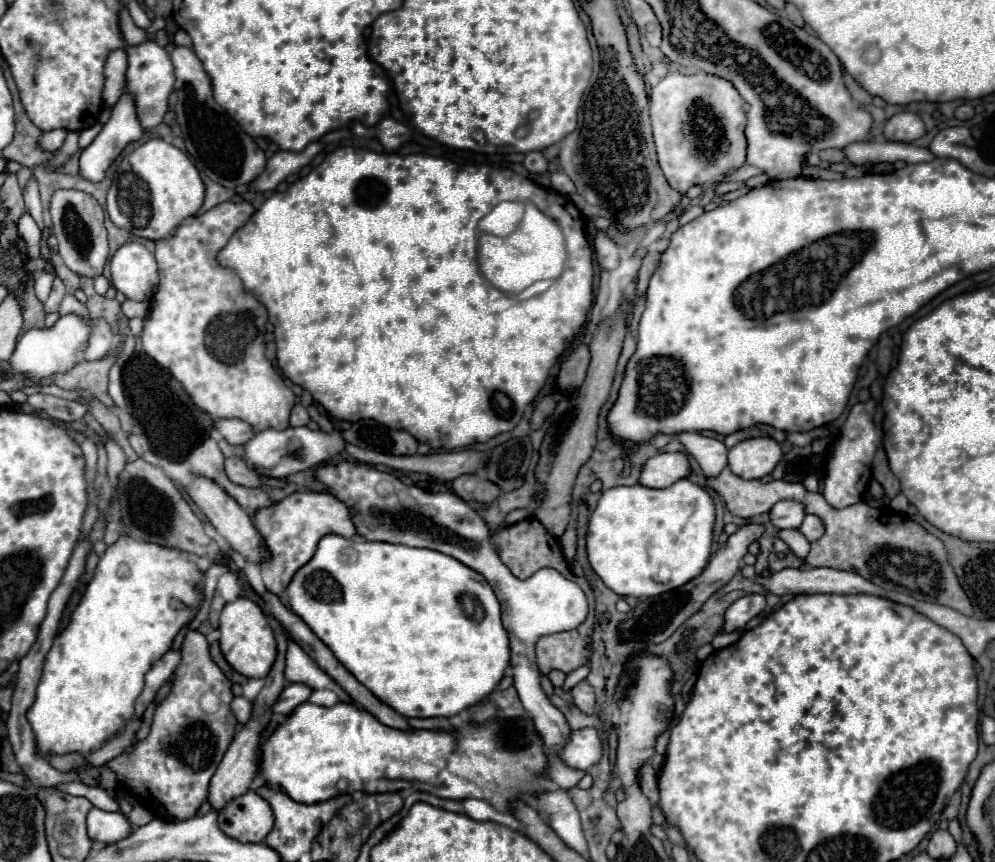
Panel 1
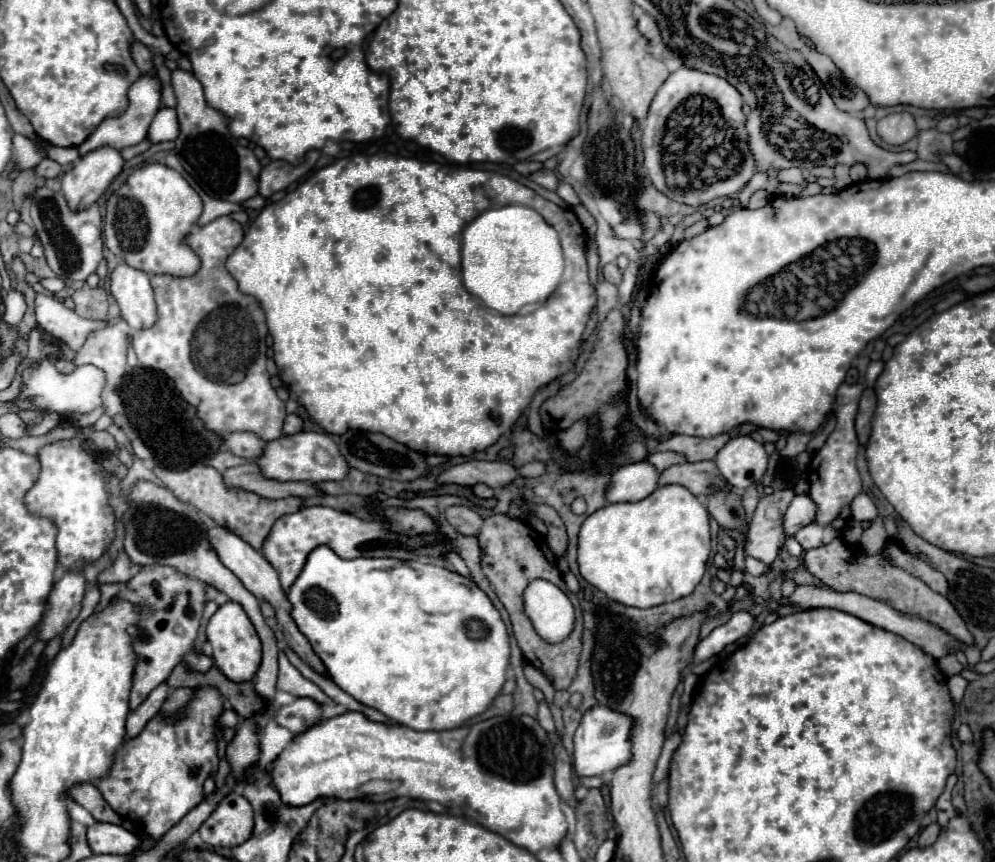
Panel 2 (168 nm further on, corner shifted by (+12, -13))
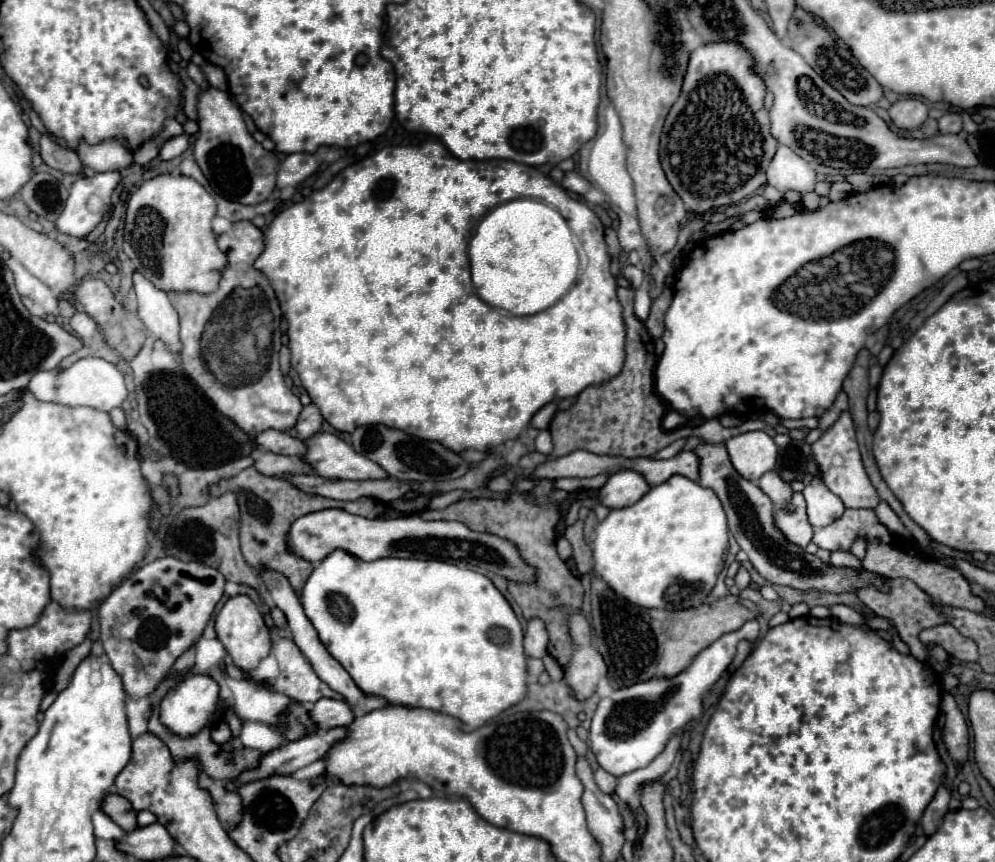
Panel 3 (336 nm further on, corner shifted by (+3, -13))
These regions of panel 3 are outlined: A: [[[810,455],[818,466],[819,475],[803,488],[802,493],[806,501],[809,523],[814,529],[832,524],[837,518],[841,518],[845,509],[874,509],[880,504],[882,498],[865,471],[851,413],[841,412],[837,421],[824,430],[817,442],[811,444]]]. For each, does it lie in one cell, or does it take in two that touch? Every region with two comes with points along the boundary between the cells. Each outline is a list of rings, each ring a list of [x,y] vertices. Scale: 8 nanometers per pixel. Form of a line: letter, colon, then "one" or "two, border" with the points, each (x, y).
A: two, border (819, 474), (822, 481), (846, 508)

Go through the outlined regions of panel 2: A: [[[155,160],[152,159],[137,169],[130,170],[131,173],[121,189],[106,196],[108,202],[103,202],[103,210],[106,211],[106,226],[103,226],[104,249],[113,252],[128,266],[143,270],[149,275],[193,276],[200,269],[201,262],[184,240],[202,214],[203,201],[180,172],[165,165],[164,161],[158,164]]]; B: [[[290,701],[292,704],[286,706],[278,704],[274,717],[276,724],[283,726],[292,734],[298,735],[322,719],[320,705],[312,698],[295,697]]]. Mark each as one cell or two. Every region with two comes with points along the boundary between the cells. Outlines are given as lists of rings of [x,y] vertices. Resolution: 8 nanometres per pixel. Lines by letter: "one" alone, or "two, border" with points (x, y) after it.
A: one
B: one

